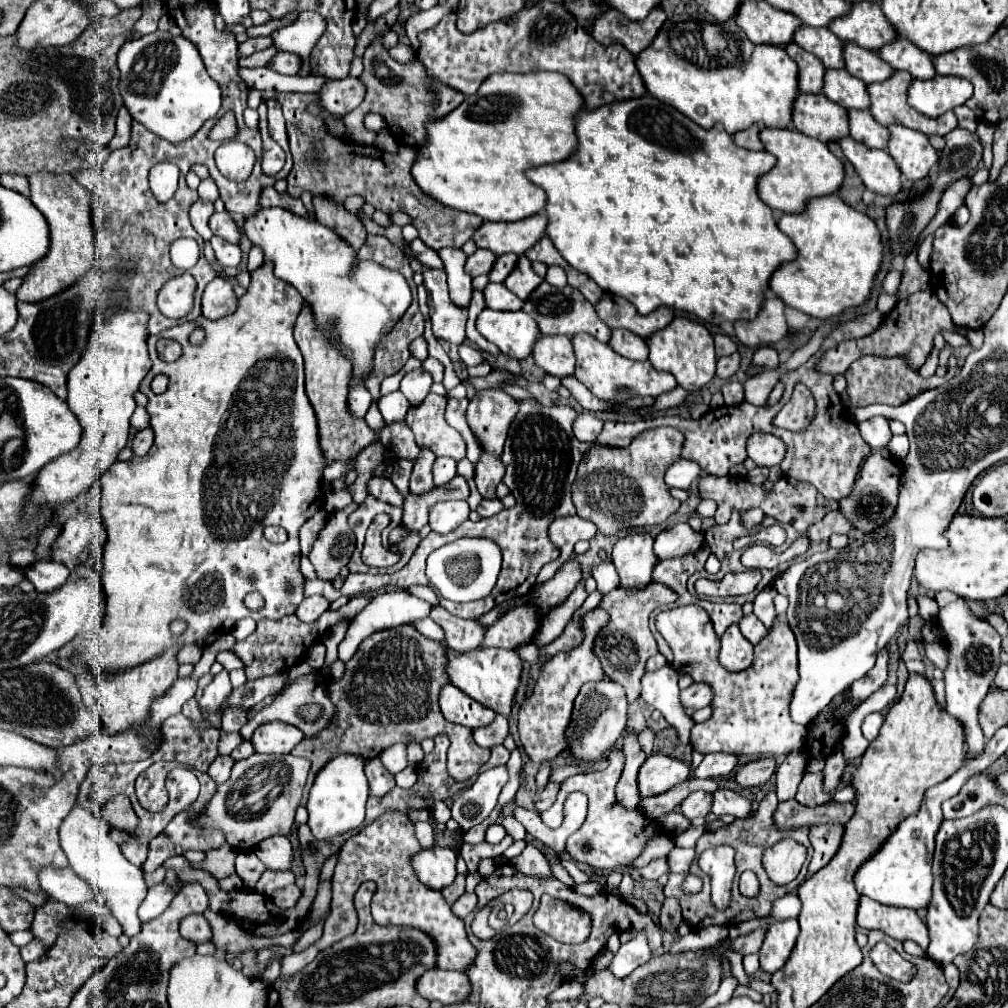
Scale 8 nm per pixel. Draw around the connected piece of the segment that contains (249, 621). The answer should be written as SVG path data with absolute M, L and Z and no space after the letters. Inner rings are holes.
M244 618L238 621L233 630L233 635L240 641L252 634L256 628L256 622L252 618Z

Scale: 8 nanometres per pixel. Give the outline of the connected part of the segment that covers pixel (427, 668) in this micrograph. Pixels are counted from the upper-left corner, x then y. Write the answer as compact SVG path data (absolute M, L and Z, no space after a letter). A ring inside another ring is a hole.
M412 625L392 627L368 635L354 657L346 663L342 679L330 683L330 697L338 709L330 729L316 739L304 739L292 751L310 759L312 767L302 795L302 805L308 801L308 791L316 773L336 755L354 753L368 759L378 757L386 747L394 743L420 743L426 737L444 733L450 739L448 771L454 779L470 779L490 759L490 749L482 749L474 743L472 731L462 725L454 725L442 717L438 707L438 693L446 685L446 647L416 631Z

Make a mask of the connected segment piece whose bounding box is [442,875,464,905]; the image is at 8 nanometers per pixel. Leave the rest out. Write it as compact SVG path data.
M458 875L456 881L454 881L450 887L442 889L442 895L444 895L444 899L446 899L450 905L452 905L462 893L464 893L464 877L462 877L462 875Z

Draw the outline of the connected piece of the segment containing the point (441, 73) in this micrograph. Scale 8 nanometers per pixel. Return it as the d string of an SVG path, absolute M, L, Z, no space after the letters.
M552 1L526 5L514 15L514 23L492 23L470 35L456 29L456 14L450 13L434 29L418 33L422 49L416 57L420 57L430 77L462 91L464 95L474 95L480 83L492 73L558 71L576 85L588 109L642 97L646 87L636 69L636 57L622 45L602 47L578 25L580 23L562 7L562 3Z

